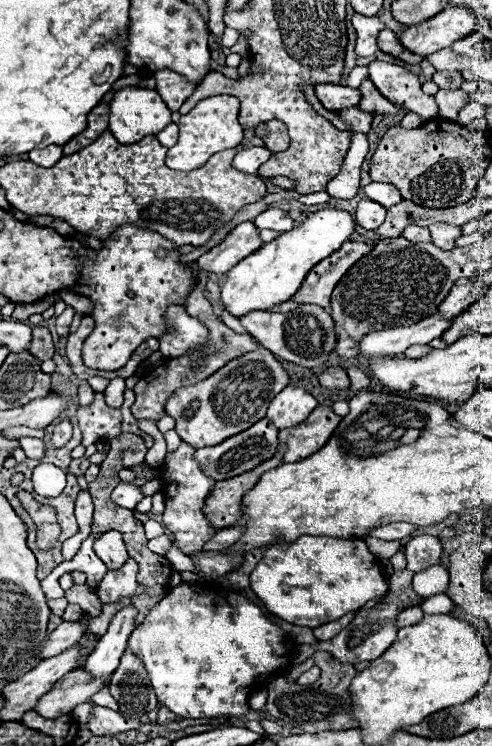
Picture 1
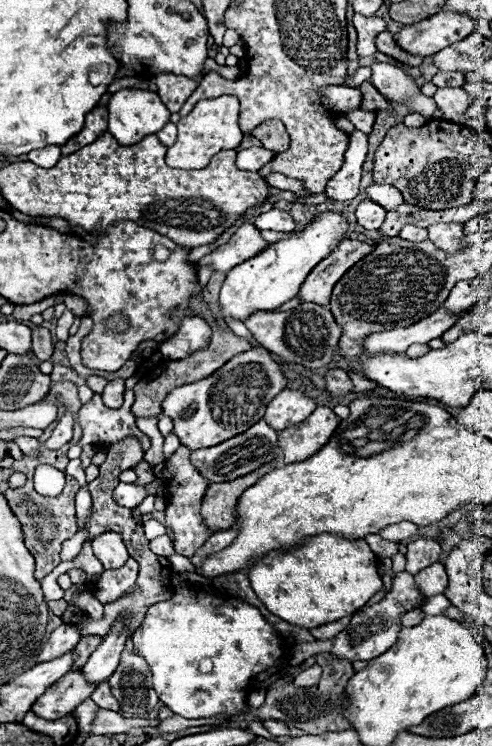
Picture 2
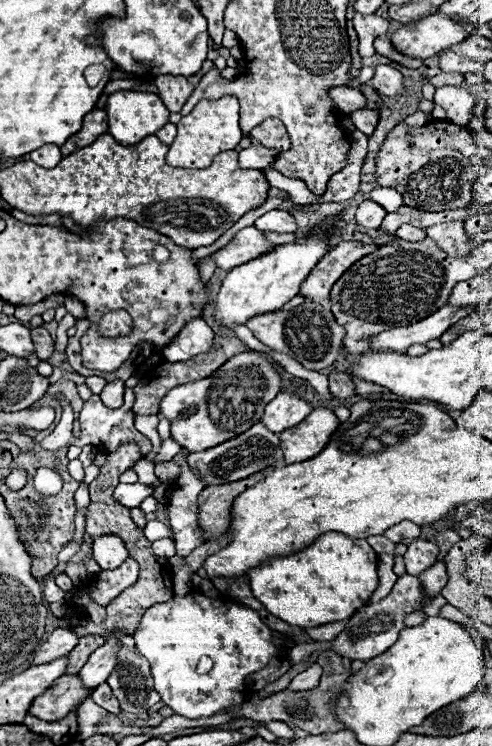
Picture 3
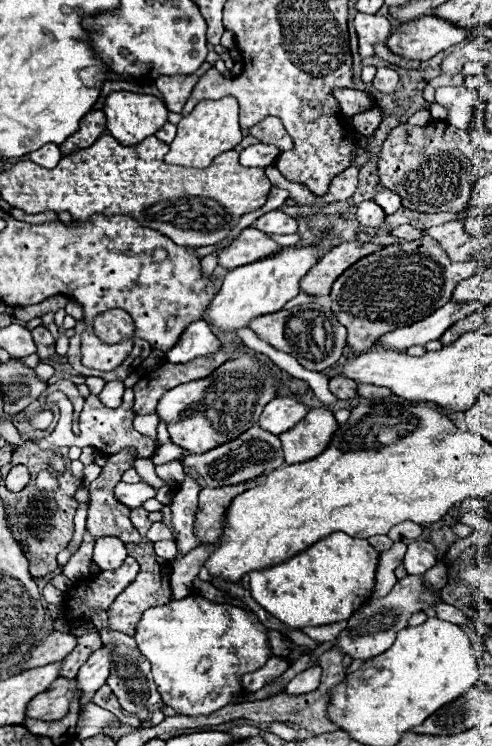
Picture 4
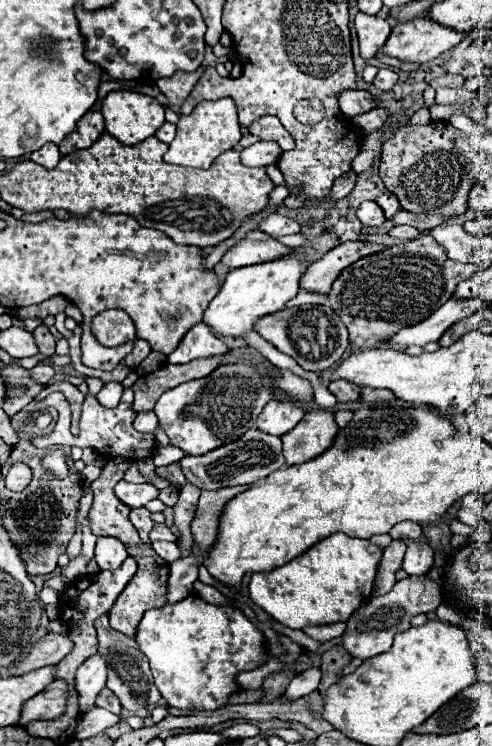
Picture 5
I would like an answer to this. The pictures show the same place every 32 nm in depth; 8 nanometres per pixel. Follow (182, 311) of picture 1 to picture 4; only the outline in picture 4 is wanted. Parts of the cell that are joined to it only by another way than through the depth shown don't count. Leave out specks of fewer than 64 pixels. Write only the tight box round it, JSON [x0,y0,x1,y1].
[166,320,220,364]

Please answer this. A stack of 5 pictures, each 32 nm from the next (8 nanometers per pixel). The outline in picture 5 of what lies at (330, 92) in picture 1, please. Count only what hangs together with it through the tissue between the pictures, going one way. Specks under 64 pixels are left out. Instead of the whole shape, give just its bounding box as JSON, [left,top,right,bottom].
[338,90,380,118]

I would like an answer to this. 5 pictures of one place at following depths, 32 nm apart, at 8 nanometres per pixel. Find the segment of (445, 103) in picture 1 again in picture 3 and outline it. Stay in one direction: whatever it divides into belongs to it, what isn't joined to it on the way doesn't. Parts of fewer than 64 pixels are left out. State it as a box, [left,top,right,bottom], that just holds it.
[434,86,474,128]

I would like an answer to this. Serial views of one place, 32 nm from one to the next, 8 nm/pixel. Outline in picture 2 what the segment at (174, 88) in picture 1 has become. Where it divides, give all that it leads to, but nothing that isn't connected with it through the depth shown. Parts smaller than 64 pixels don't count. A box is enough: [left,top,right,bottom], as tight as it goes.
[156,72,203,112]

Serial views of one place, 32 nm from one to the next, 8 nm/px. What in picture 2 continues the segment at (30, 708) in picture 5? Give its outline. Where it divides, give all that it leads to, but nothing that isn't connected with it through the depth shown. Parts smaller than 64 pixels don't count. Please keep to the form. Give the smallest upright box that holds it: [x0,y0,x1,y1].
[32,672,98,720]

